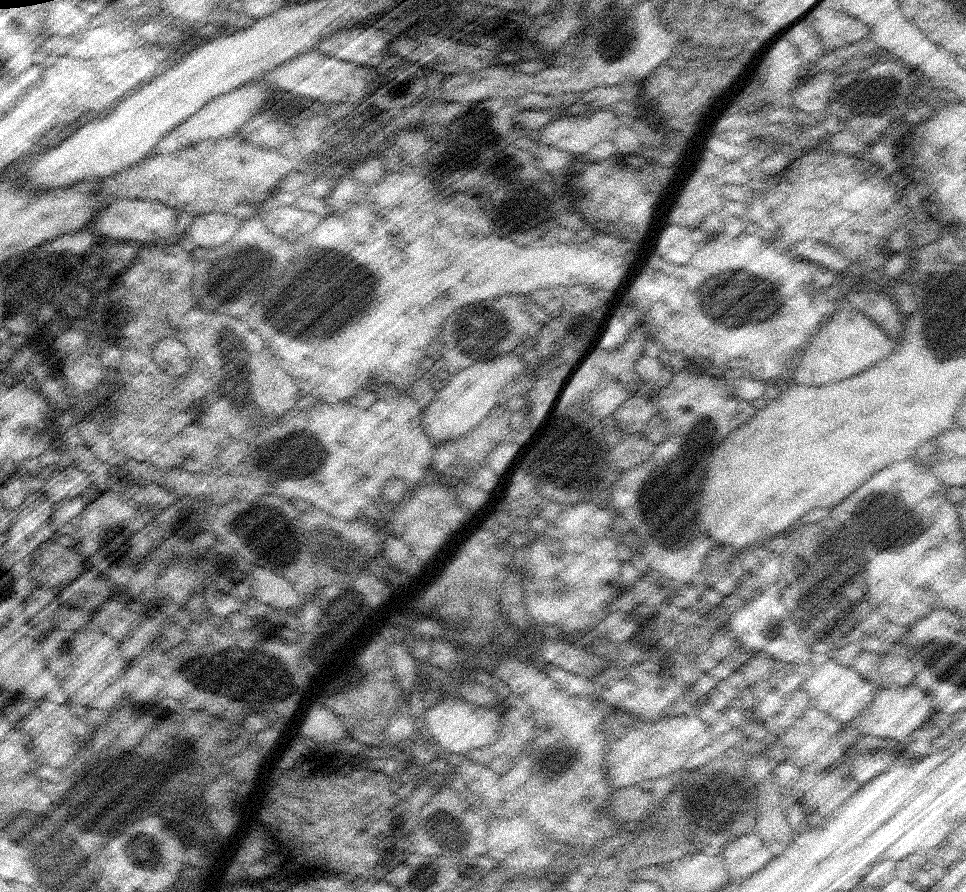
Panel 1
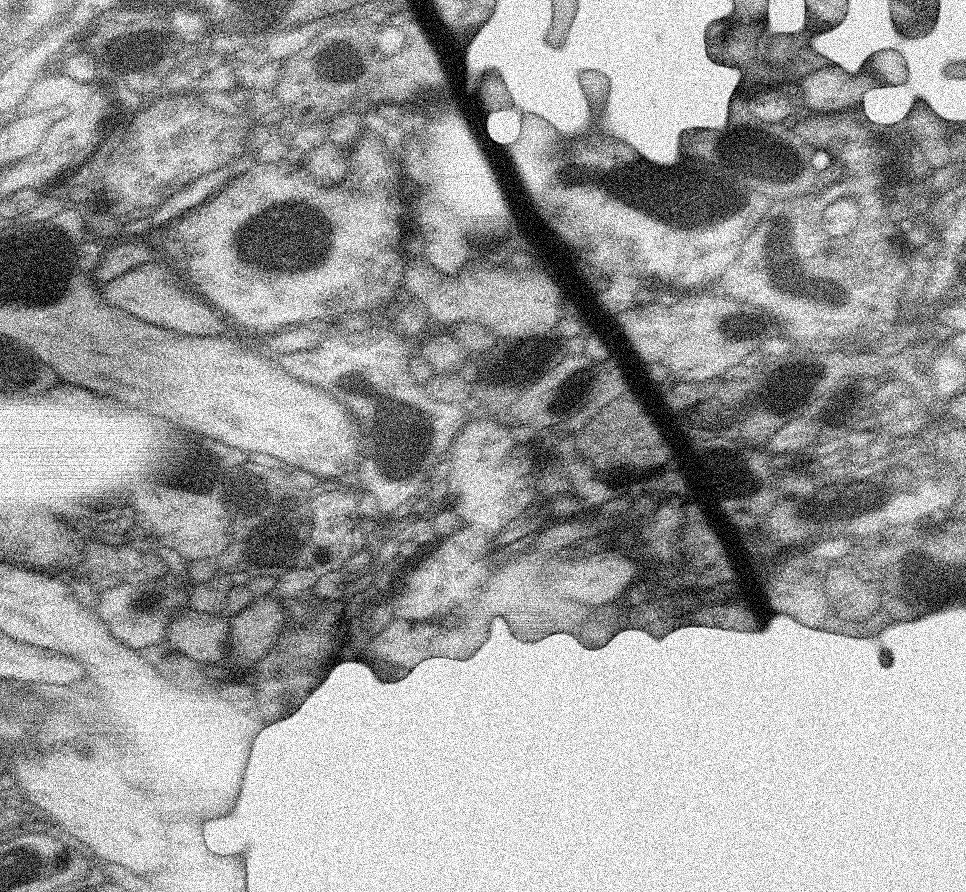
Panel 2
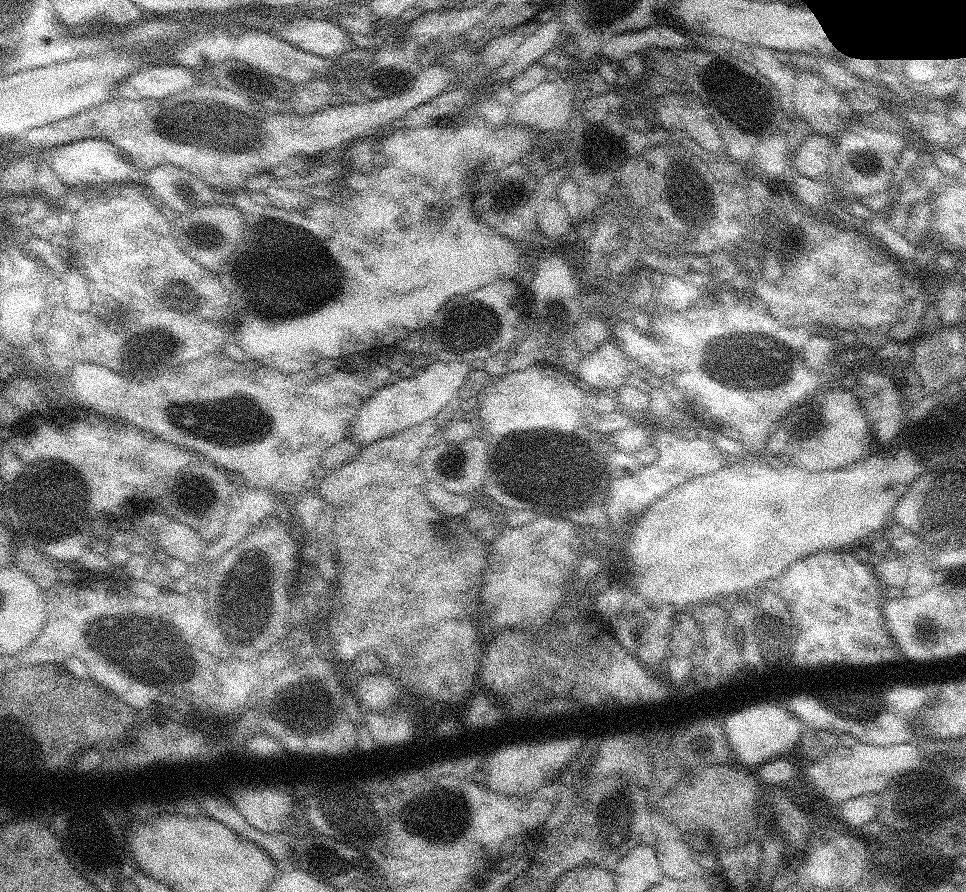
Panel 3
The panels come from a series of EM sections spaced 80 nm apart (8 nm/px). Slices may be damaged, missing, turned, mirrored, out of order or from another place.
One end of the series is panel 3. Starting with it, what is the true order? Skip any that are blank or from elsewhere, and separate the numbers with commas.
3, 1, 2

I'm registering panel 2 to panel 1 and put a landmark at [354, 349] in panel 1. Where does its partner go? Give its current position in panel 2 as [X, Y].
[663, 249]

